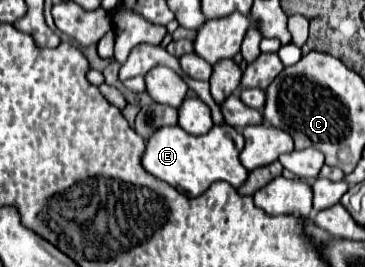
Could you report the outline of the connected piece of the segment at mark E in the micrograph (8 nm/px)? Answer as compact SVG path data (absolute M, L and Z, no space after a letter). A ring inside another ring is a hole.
M179 125L165 126L155 129L145 141L141 165L147 173L173 185L183 195L199 197L215 181L227 181L237 189L247 179L247 169L239 161L239 151L241 147L235 145L225 125L213 127L209 133L201 136L190 135Z

